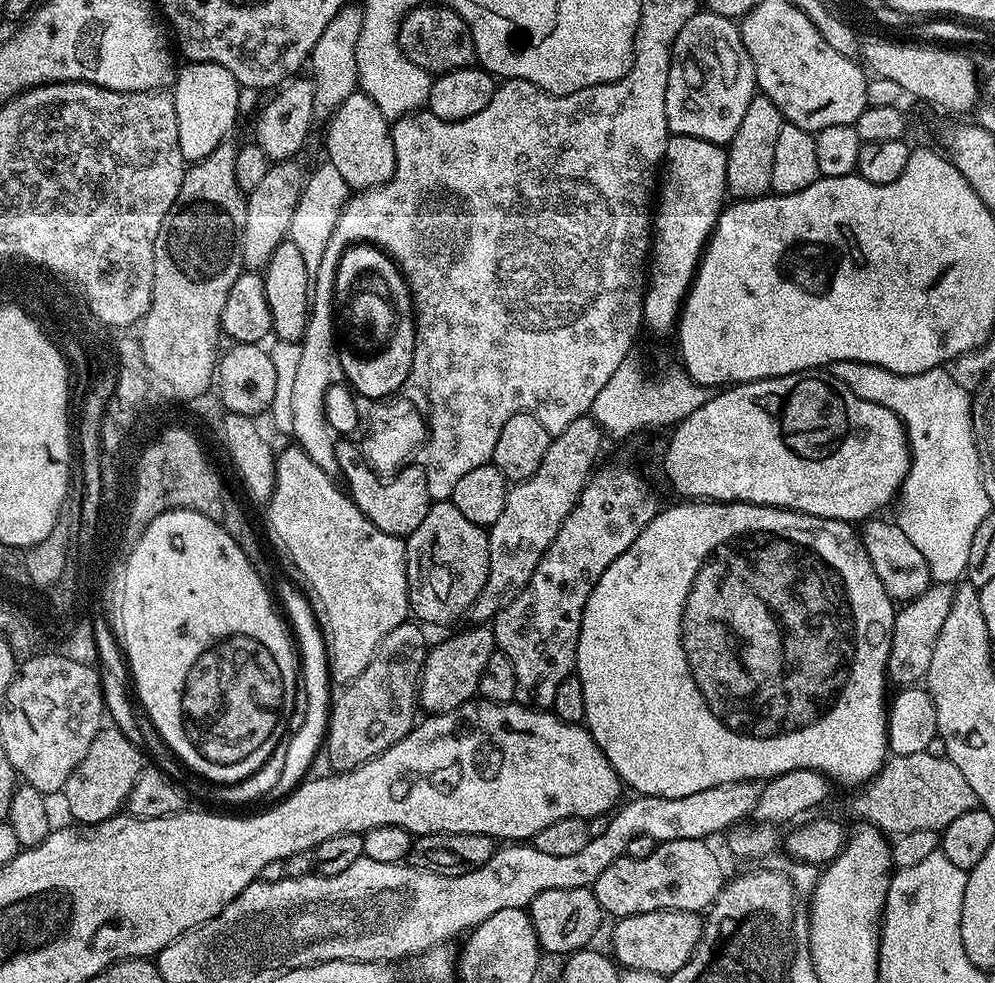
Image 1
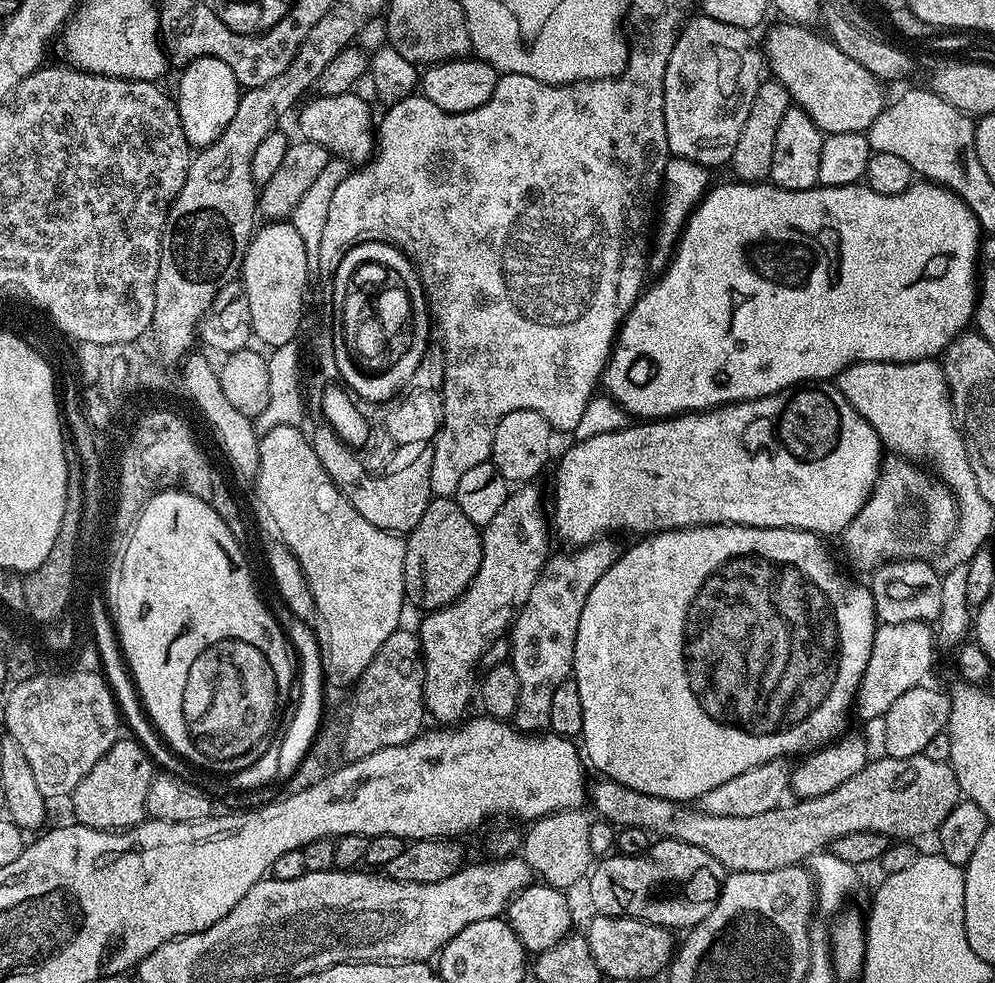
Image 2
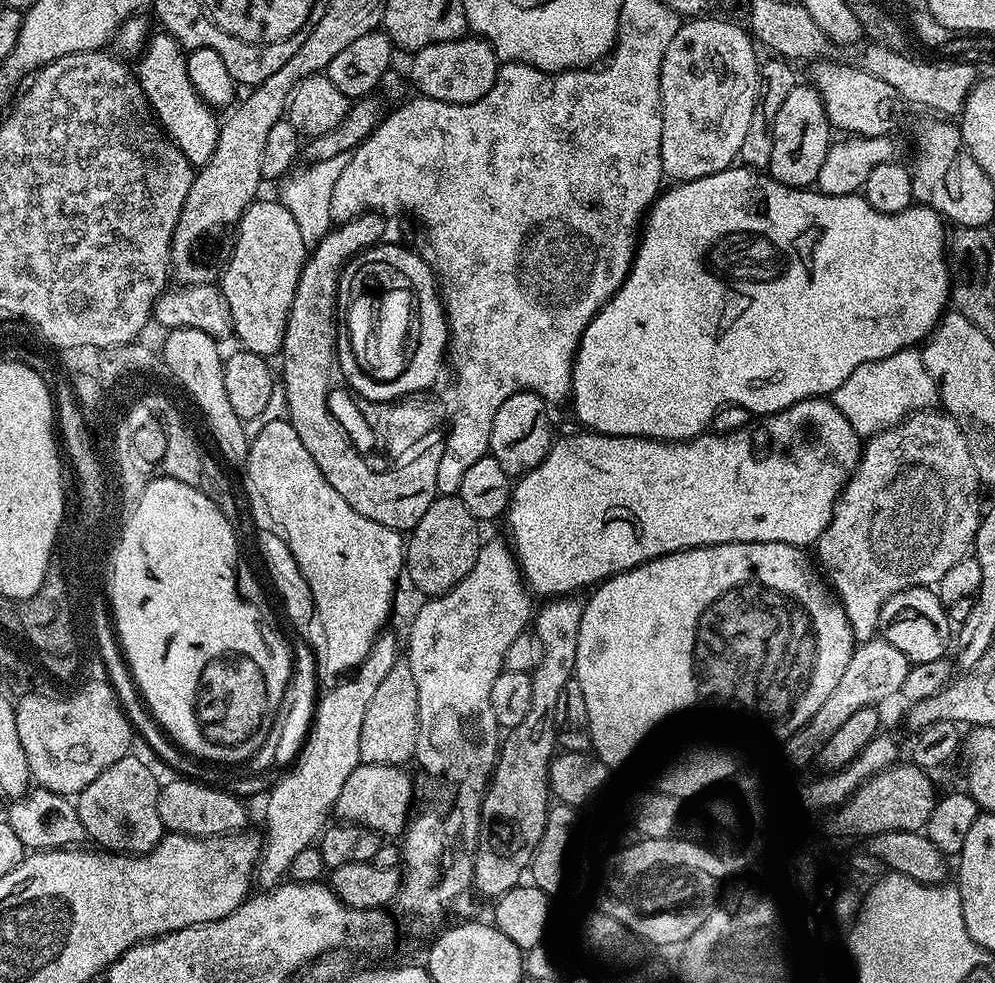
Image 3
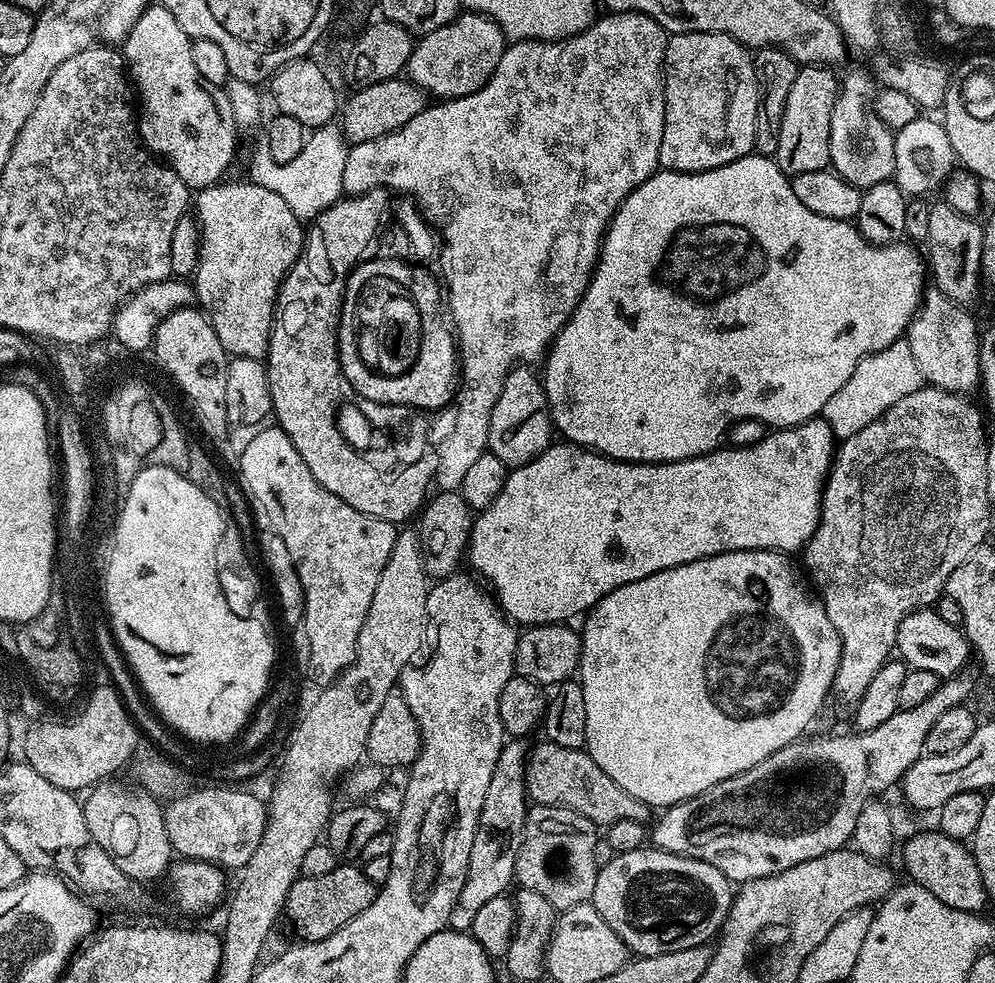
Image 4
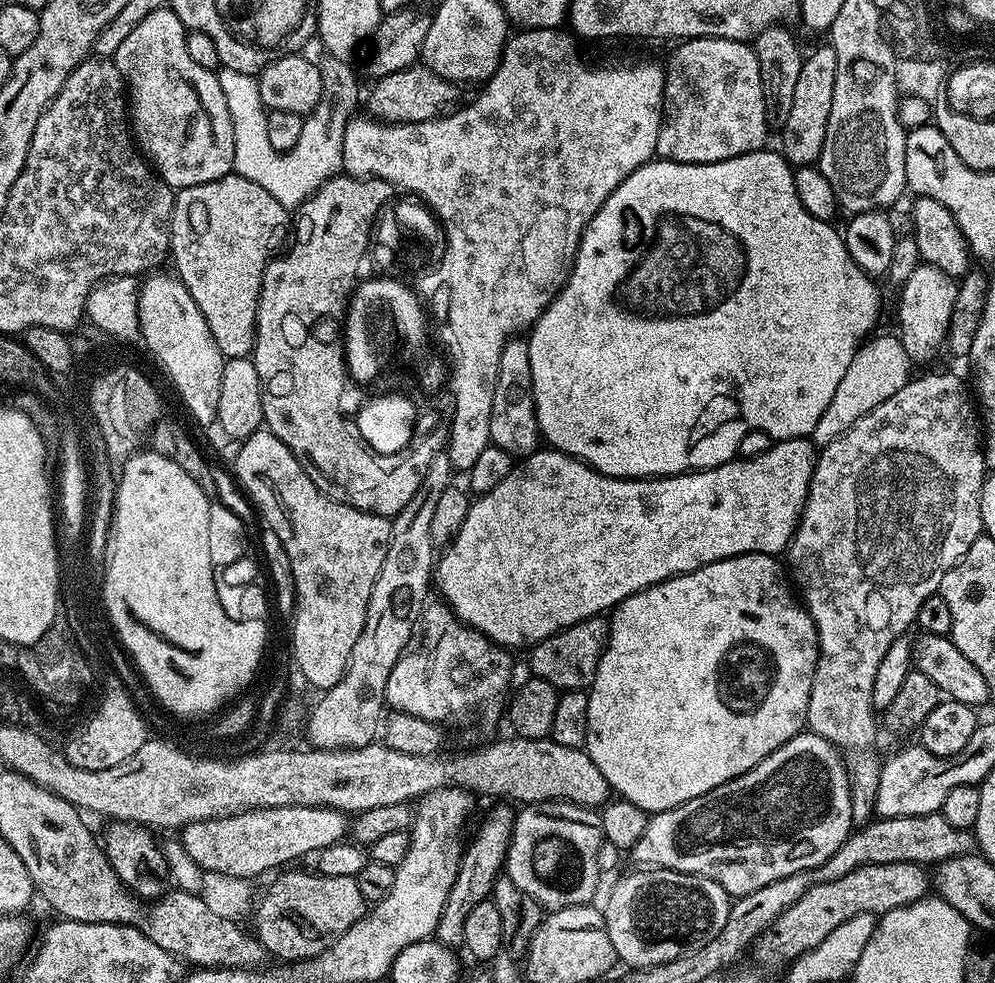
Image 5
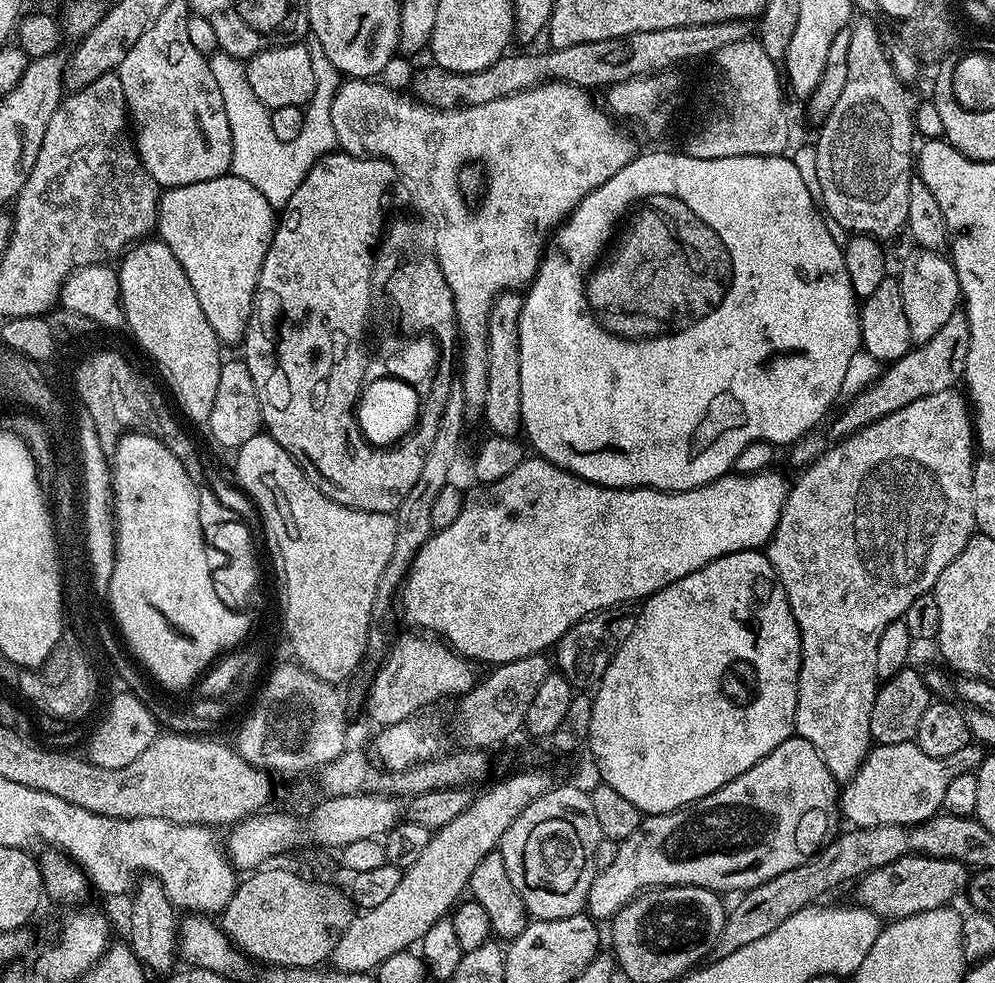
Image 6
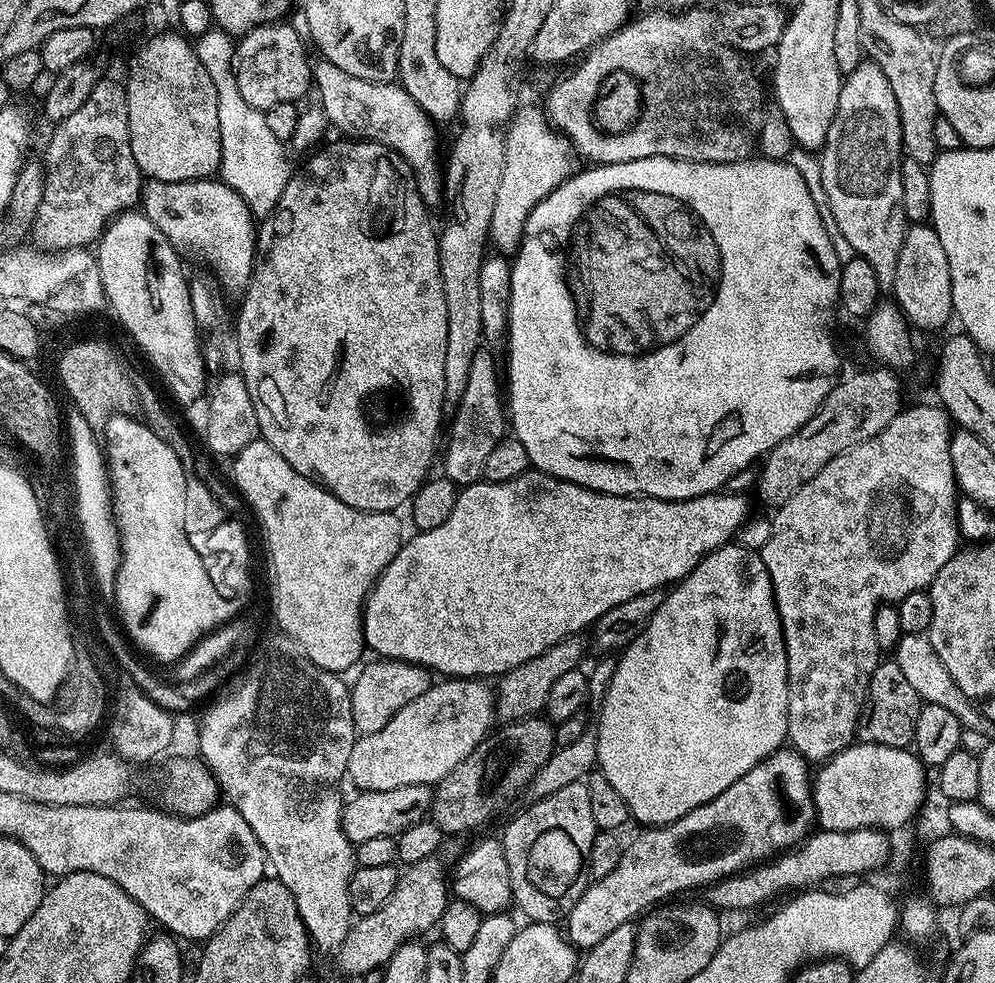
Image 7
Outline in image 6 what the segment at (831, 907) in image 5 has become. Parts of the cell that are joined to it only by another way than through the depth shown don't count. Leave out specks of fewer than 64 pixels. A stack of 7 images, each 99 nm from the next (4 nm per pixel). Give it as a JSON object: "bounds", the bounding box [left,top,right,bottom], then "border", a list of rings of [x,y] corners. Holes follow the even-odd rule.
{"bounds":[855,854,969,921],"border":[[[909,854],[866,873],[855,885],[855,903],[861,908],[870,909],[881,921],[901,920],[910,918],[910,914],[949,907],[952,899],[967,889],[969,879],[969,869],[961,860]]]}

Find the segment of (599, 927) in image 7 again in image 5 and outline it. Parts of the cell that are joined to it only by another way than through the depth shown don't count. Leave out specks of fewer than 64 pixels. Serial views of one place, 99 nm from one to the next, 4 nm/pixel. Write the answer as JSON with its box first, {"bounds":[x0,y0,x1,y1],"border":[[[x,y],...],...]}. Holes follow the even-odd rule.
{"bounds":[630,730,853,898],"border":[[[805,730],[794,738],[790,738],[790,742],[778,746],[778,750],[774,750],[774,754],[762,758],[762,762],[758,762],[758,766],[746,770],[746,774],[738,774],[738,778],[734,778],[698,798],[690,798],[690,802],[682,802],[665,812],[651,813],[642,838],[638,838],[636,845],[630,849],[630,856],[637,860],[635,862],[637,865],[645,868],[665,868],[666,870],[678,870],[682,874],[698,874],[702,878],[710,878],[714,882],[718,882],[718,886],[722,886],[722,890],[726,890],[729,897],[739,898],[754,890],[762,890],[762,886],[770,886],[770,882],[778,882],[778,878],[790,878],[790,874],[808,872],[811,868],[822,866],[835,854],[838,846],[842,846],[842,842],[846,842],[846,838],[851,836],[853,831],[852,798],[851,795],[846,794],[846,761],[840,749],[834,747],[829,740],[814,734],[811,730]]]}

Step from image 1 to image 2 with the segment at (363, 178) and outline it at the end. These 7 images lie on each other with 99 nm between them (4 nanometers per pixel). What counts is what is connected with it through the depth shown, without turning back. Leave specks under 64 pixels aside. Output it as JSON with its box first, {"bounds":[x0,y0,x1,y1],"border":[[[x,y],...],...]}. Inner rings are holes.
{"bounds":[299,91,378,166],"border":[[[355,91],[343,92],[342,94],[316,94],[316,97],[305,106],[301,107],[300,112],[300,132],[299,135],[305,140],[318,142],[318,146],[325,148],[333,157],[339,158],[352,166],[363,166],[372,159],[376,145],[378,143],[378,132],[374,127],[374,116],[372,120],[372,108],[363,100],[356,96]]]}

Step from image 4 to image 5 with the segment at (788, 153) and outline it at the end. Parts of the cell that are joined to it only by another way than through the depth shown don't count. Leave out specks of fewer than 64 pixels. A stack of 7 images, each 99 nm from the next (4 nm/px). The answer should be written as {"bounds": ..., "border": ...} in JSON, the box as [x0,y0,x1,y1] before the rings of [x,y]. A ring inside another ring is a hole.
{"bounds":[782,46,838,165],"border":[[[831,46],[816,48],[812,53],[804,56],[804,65],[798,74],[798,83],[794,86],[794,103],[790,106],[790,114],[786,117],[782,129],[782,135],[784,135],[782,155],[789,165],[815,165],[822,154],[830,106],[833,105],[837,69],[838,58]]]}

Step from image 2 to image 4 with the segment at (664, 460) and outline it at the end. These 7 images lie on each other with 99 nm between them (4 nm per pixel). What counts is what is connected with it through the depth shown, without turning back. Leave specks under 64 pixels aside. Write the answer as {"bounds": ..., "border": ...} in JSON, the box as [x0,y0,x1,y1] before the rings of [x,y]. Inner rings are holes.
{"bounds":[466,418,834,626],"border":[[[822,418],[807,420],[793,428],[777,428],[767,434],[769,436],[762,437],[757,444],[744,444],[741,448],[728,449],[721,446],[714,452],[707,452],[705,456],[695,456],[669,464],[628,464],[624,460],[611,460],[609,456],[601,456],[591,448],[582,448],[579,444],[553,442],[529,464],[512,468],[498,498],[494,498],[494,502],[490,502],[490,506],[473,519],[466,553],[467,563],[472,563],[485,576],[483,579],[494,593],[494,599],[500,605],[501,612],[513,624],[531,626],[572,622],[575,616],[583,617],[598,601],[606,598],[606,594],[618,590],[618,586],[626,586],[650,574],[658,574],[667,568],[689,564],[707,556],[755,548],[766,548],[785,554],[799,553],[814,534],[820,521],[820,500],[824,497],[824,481],[828,478],[828,471],[832,468],[834,459],[834,437],[830,426]]]}

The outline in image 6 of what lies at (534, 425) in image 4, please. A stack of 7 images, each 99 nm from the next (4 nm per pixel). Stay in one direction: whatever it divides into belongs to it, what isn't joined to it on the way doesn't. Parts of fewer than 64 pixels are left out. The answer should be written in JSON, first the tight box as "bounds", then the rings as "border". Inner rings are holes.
{"bounds":[482,290,524,436],"border":[[[505,290],[499,292],[490,306],[488,315],[488,349],[486,350],[486,398],[482,415],[488,423],[487,431],[497,436],[516,436],[522,425],[522,362],[520,361],[520,315],[524,297],[519,291]]]}

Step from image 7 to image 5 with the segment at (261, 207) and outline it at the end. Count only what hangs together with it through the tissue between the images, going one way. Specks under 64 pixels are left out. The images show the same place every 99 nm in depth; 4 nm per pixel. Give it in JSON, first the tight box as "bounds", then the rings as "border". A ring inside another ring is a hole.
{"bounds":[218,38,362,210],"border":[[[318,38],[311,41],[311,48],[307,58],[322,74],[322,98],[316,109],[304,117],[302,138],[298,138],[298,146],[289,152],[279,152],[270,146],[264,125],[266,109],[257,77],[238,74],[238,70],[226,67],[221,67],[218,72],[222,94],[226,94],[226,110],[230,110],[230,122],[234,126],[235,175],[258,182],[266,194],[274,194],[274,198],[289,210],[299,209],[330,177],[343,169],[342,138],[348,121],[357,111],[356,103],[362,100],[356,72],[348,65],[351,63],[345,57],[330,54]]]}

